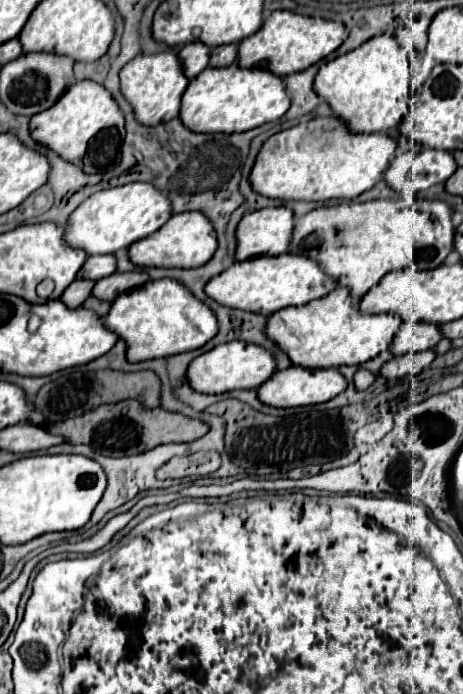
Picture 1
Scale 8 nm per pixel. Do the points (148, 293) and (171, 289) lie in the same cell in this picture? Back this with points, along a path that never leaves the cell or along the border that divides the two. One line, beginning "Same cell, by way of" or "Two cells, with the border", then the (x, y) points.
Same cell, by way of (161, 286)

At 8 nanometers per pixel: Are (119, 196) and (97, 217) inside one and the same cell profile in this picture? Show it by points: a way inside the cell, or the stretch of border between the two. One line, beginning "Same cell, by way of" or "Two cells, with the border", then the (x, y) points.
Same cell, by way of (106, 204)

